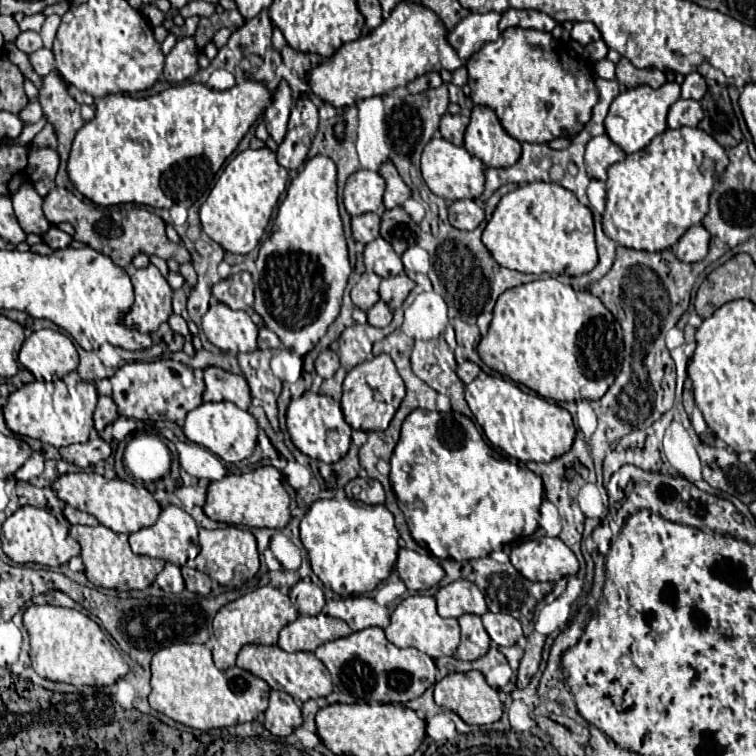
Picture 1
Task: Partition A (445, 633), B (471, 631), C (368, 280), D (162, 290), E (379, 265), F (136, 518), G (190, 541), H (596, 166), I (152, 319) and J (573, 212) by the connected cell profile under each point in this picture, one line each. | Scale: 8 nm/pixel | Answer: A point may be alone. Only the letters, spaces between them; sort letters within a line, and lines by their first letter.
A
B
C
D I
E
F
G
H
J

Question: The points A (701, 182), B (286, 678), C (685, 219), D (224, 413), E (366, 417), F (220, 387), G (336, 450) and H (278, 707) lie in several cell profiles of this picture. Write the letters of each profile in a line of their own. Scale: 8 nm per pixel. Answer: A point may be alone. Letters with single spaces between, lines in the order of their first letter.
A C
B
D
E
F
G
H

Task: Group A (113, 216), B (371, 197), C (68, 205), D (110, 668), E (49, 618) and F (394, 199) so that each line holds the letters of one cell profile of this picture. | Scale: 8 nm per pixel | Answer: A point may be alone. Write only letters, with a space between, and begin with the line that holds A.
A C
B
D E
F

